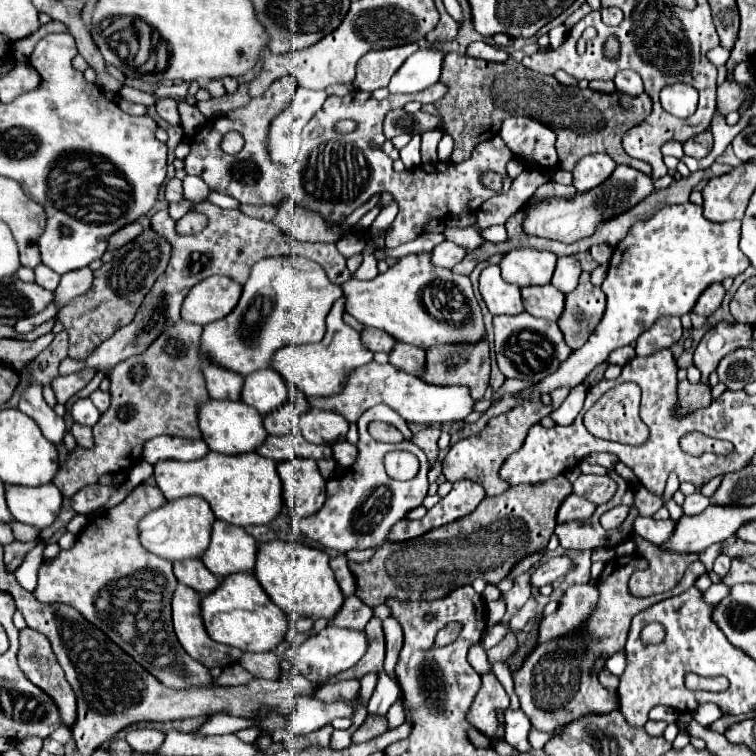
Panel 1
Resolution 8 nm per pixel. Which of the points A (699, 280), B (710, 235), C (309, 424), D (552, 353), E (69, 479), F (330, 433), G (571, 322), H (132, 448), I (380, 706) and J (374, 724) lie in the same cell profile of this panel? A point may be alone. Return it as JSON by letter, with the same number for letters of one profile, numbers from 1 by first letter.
{"A":1,"B":1,"C":2,"D":3,"E":4,"F":2,"G":5,"H":4,"I":6,"J":7}

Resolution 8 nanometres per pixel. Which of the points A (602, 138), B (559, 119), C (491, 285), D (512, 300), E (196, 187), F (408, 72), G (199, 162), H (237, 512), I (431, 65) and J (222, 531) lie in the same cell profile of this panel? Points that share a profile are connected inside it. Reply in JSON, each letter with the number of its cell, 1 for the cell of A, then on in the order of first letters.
{"A":1,"B":1,"C":2,"D":2,"E":3,"F":4,"G":5,"H":6,"I":4,"J":7}

